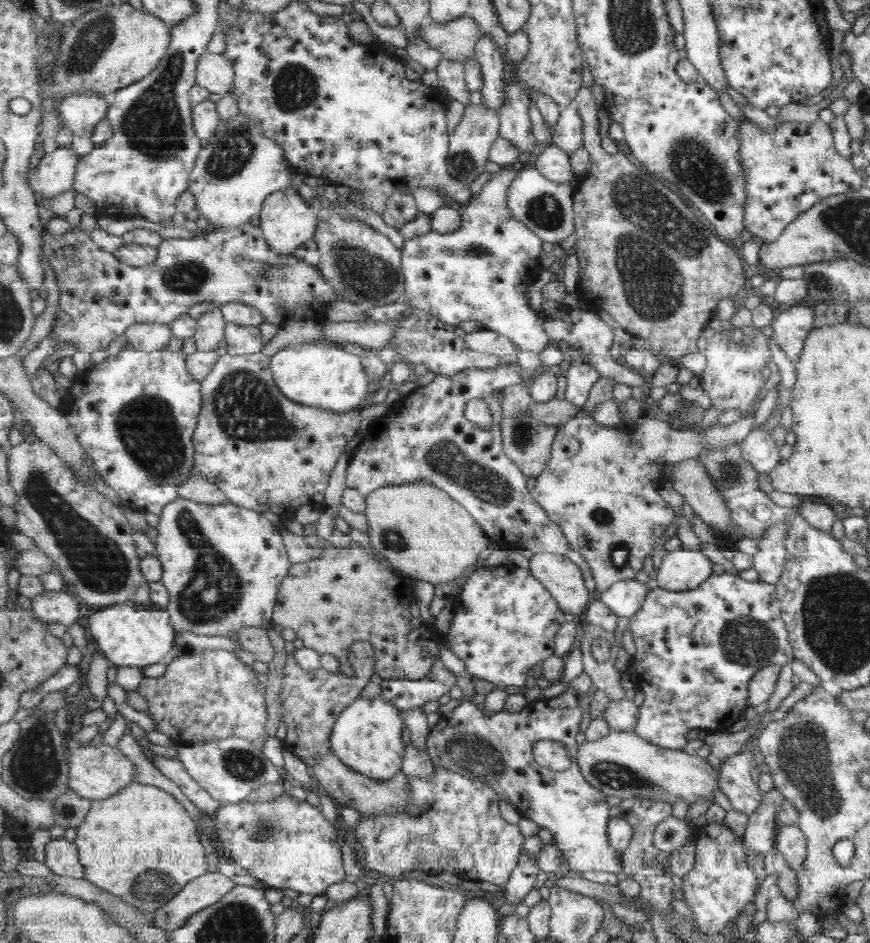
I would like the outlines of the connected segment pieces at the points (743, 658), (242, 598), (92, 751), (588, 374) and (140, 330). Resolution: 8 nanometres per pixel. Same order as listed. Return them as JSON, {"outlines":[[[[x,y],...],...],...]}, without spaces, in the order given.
{"outlines":[[[[727,572],[713,575],[693,590],[653,589],[645,605],[630,618],[637,653],[628,674],[636,688],[644,693],[636,729],[641,738],[665,748],[686,750],[691,728],[719,728],[727,722],[739,721],[748,703],[747,682],[753,673],[763,665],[789,666],[793,660],[787,630],[780,617],[780,602],[772,584],[748,582]]],[[[179,498],[165,506],[165,510],[159,515],[158,530],[159,535],[156,538],[156,556],[159,557],[163,565],[164,574],[162,581],[168,589],[170,604],[167,606],[167,611],[171,616],[172,626],[176,628],[176,633],[197,633],[209,636],[224,636],[229,637],[231,634],[237,635],[242,629],[254,627],[259,629],[269,628],[273,624],[274,610],[276,602],[280,595],[281,583],[288,577],[289,571],[292,568],[292,559],[289,558],[288,550],[284,542],[284,529],[286,522],[278,520],[271,522],[269,518],[265,518],[260,511],[251,510],[249,507],[237,506],[231,503],[225,504],[199,504],[193,500]]],[[[104,743],[97,747],[79,746],[71,748],[68,764],[69,782],[67,785],[69,789],[74,790],[81,798],[87,798],[91,801],[112,797],[125,786],[131,785],[135,780],[135,774],[137,774],[135,764],[118,747]]],[[[587,362],[570,365],[565,370],[564,375],[566,381],[564,399],[580,408],[585,406],[585,402],[589,400],[591,390],[602,378],[599,371],[597,371],[597,367]]],[[[145,323],[130,326],[125,337],[128,348],[153,352],[167,348],[173,335],[173,329],[168,324]]]]}

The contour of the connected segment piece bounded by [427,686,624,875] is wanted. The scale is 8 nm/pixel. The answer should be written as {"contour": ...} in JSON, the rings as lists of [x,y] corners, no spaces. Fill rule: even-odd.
{"contour":[[[567,687],[569,687],[567,694],[561,694],[559,698],[553,697],[553,700],[539,698],[530,701],[525,709],[516,713],[505,710],[488,713],[486,709],[479,710],[479,706],[471,703],[470,700],[463,699],[459,706],[443,715],[432,728],[427,743],[428,753],[435,765],[443,765],[453,772],[466,777],[479,777],[481,781],[489,783],[501,798],[506,799],[516,808],[520,816],[530,818],[539,827],[547,828],[555,838],[555,844],[563,850],[572,874],[587,871],[621,874],[624,872],[624,851],[614,849],[609,843],[608,824],[611,806],[607,802],[607,795],[585,778],[577,761],[579,754],[577,734],[583,724],[583,710],[579,706],[579,694],[572,687]],[[539,740],[561,742],[572,755],[572,765],[563,772],[541,766],[536,761],[536,755],[533,754],[533,746]]]}

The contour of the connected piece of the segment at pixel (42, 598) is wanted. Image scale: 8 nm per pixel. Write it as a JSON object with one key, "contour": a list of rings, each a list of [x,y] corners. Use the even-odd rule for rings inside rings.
{"contour":[[[45,590],[32,600],[33,612],[39,620],[47,624],[58,623],[71,627],[79,613],[79,601],[75,594],[67,590],[59,592]]]}

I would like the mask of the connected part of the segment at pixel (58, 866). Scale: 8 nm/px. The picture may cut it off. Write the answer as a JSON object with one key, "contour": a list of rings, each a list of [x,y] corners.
{"contour":[[[63,838],[50,840],[45,846],[44,863],[53,874],[71,878],[86,876],[75,841]]]}

